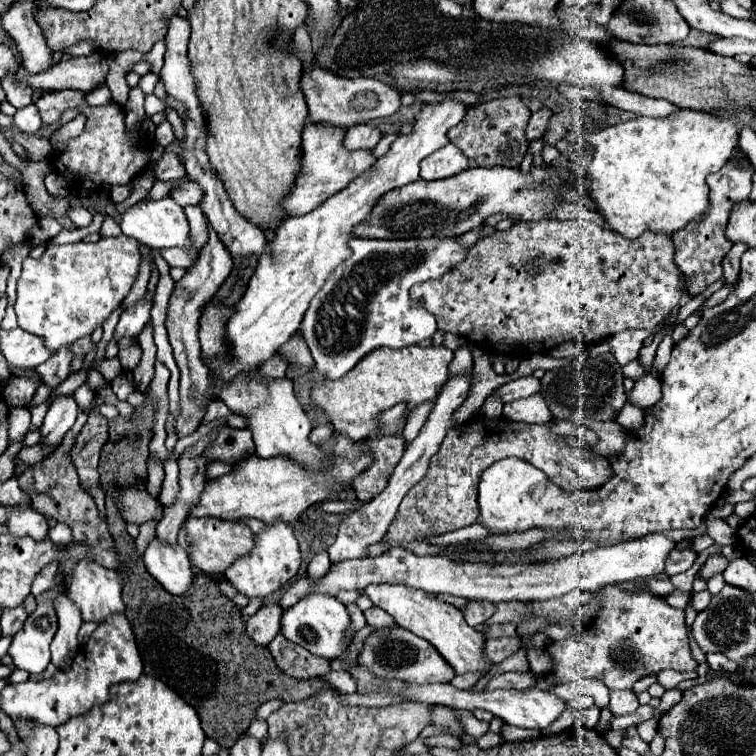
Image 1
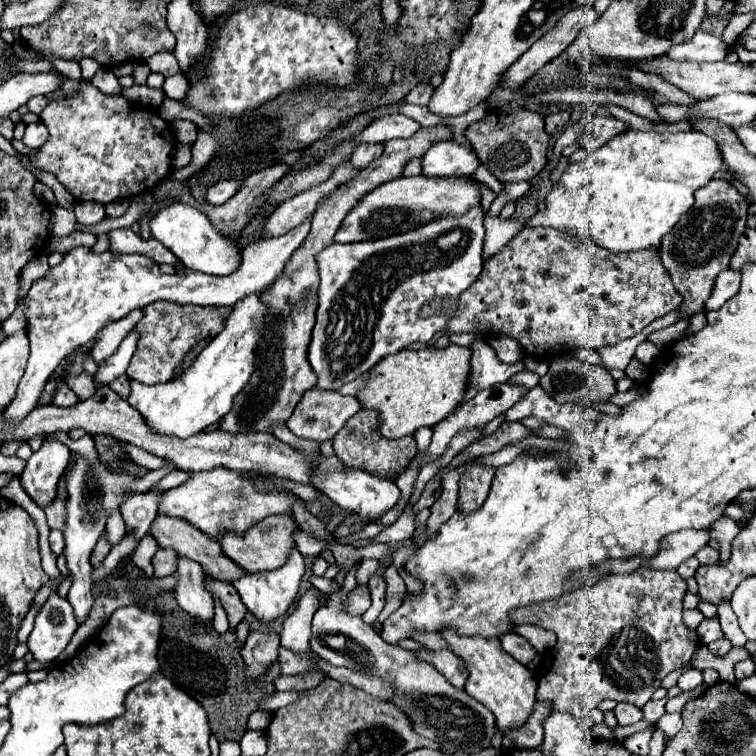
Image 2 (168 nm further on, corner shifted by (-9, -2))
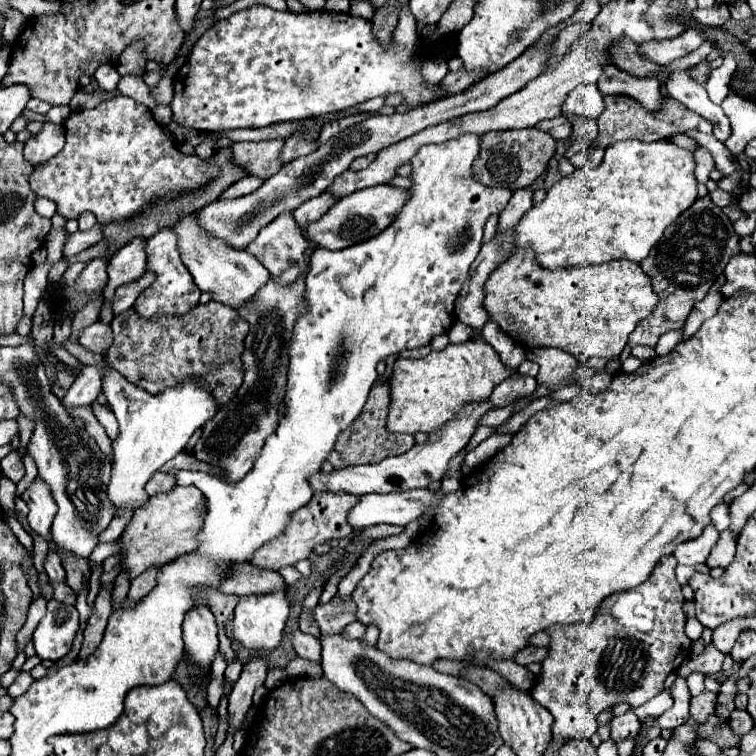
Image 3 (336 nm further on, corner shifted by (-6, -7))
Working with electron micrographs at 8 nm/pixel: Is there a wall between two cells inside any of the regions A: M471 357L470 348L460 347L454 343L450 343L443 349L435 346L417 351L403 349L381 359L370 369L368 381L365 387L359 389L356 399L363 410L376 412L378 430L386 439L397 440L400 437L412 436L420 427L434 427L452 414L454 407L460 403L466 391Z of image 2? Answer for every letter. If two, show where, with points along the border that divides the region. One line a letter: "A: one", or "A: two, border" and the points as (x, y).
A: one

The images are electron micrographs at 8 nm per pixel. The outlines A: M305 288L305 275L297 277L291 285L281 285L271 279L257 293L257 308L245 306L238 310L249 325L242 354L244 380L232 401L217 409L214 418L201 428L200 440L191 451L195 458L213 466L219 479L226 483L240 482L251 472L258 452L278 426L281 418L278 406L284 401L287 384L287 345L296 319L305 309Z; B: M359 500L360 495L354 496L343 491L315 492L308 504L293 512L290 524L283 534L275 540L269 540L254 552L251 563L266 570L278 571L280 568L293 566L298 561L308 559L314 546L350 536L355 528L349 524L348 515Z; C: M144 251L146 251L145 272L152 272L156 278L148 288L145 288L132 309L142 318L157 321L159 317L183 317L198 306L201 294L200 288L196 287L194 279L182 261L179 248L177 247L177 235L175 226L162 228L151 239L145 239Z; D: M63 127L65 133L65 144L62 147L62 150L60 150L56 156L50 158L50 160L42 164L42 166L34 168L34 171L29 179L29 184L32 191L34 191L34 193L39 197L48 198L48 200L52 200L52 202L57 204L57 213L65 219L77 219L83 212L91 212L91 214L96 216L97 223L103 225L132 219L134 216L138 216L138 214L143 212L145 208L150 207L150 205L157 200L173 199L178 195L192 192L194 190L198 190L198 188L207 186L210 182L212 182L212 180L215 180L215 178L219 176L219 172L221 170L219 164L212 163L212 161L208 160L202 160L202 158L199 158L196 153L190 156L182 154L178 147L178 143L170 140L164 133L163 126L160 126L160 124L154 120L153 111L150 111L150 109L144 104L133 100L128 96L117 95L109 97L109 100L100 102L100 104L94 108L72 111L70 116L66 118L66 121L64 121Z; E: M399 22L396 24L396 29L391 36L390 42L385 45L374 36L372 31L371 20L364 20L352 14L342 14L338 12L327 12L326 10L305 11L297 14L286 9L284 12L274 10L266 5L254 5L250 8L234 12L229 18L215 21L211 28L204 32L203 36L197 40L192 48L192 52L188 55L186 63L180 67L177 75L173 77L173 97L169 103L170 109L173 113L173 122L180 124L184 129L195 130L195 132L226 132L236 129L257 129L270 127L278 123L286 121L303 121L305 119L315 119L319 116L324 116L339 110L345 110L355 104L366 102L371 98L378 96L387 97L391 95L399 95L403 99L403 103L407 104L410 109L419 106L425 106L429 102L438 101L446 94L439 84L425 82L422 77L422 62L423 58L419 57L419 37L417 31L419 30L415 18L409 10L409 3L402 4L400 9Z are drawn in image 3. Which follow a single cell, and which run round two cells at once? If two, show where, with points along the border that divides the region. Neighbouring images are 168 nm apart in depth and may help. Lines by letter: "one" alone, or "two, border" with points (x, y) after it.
A: one
B: one
C: one
D: one
E: one

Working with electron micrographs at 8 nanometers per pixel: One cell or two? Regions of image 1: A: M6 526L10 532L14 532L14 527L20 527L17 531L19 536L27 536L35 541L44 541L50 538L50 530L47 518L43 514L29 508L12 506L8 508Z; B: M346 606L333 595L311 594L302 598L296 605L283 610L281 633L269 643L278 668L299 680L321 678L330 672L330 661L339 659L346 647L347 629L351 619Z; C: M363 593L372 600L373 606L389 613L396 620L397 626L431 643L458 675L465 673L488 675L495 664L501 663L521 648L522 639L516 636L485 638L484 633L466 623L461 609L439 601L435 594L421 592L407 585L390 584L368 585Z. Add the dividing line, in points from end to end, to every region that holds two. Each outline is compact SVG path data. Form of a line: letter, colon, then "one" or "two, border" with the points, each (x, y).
A: one
B: two, border (281, 631), (288, 640), (307, 648), (316, 656), (322, 656), (328, 662)
C: two, border (487, 638), (484, 641), (483, 653), (494, 664)

